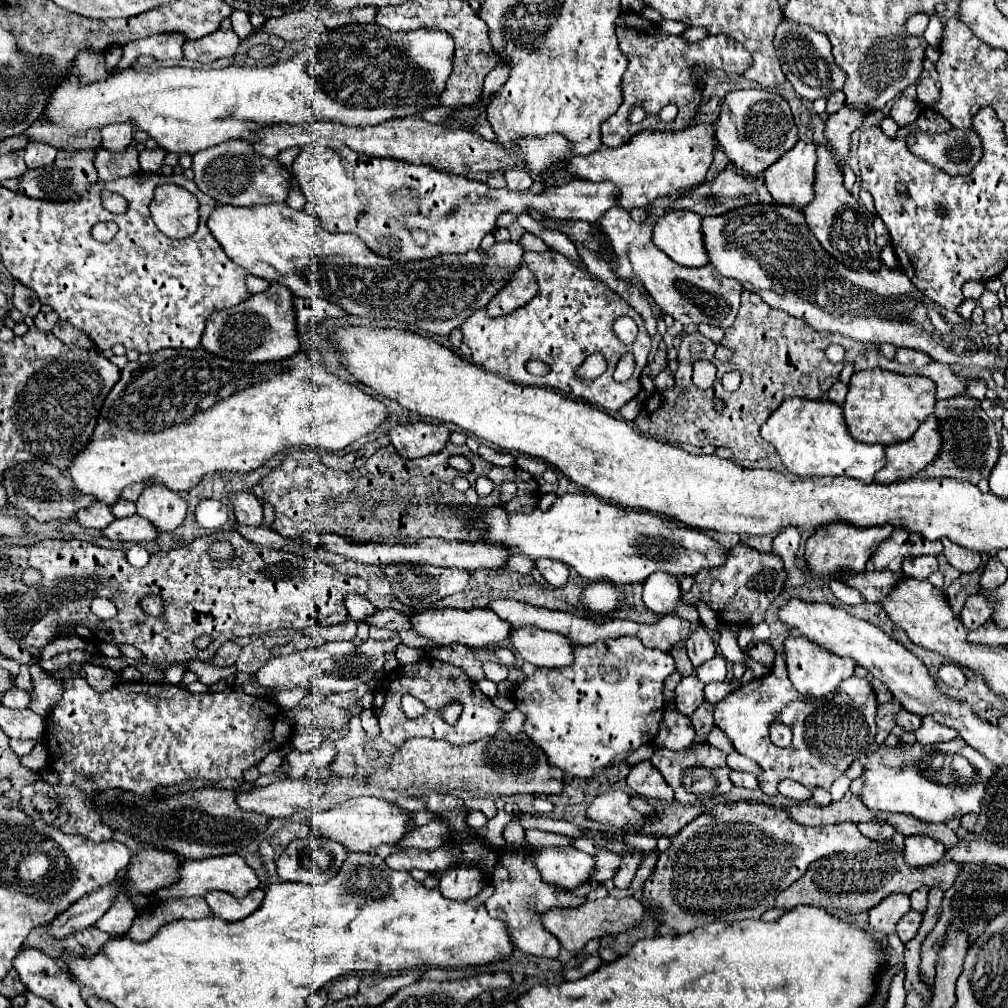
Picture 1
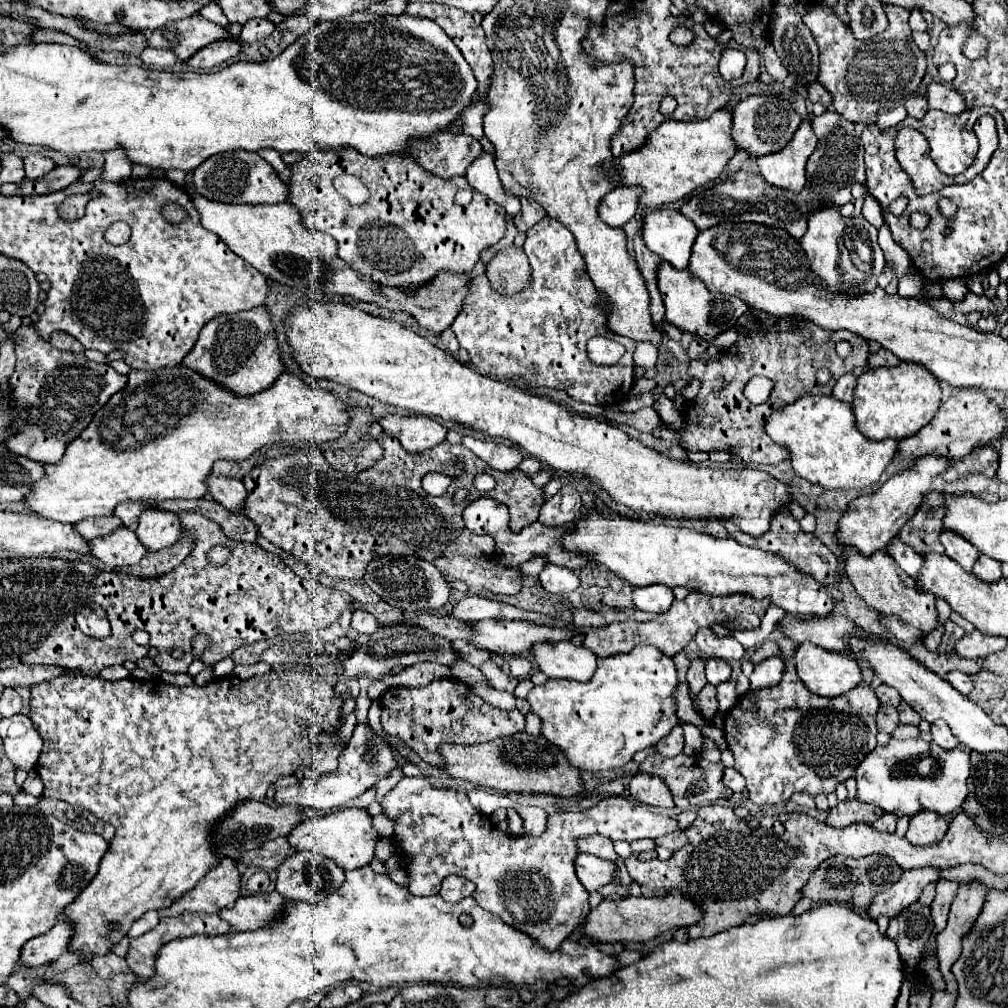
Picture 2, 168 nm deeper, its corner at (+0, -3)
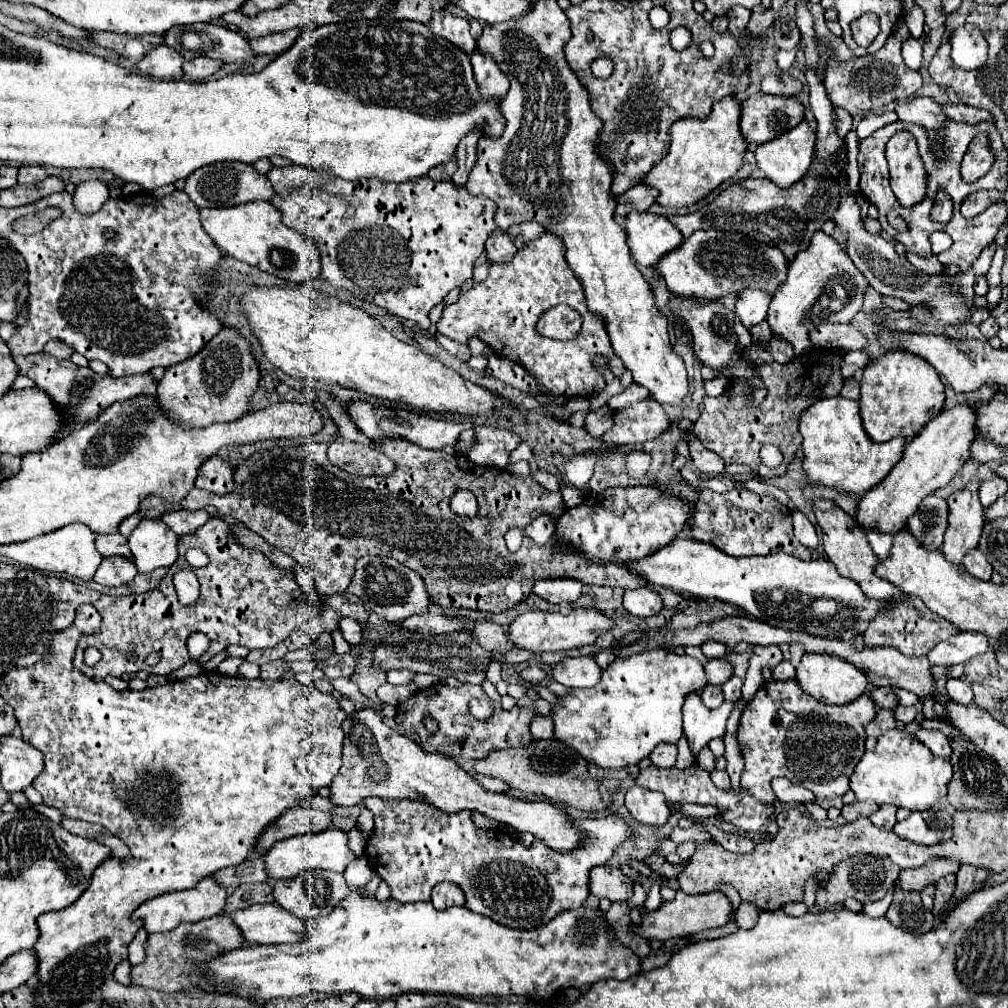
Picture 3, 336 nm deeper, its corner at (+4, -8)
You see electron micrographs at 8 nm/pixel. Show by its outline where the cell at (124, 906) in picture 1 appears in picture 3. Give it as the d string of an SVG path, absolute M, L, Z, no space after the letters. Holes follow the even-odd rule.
M123 960L123 962L121 962L117 968L115 968L115 972L113 972L115 980L117 980L119 984L125 984L125 986L129 986L129 984L131 984L129 974L131 974L131 964L129 964L127 960Z

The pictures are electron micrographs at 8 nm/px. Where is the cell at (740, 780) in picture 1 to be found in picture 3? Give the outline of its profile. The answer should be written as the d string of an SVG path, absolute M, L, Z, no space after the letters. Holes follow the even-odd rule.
M713 770L711 772L711 782L717 786L717 788L723 788L723 790L729 790L731 788L731 782L729 782L729 776L725 770Z

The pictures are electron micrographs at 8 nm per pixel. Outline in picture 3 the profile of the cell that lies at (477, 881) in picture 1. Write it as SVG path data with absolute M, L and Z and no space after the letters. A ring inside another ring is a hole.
M441 882L433 888L431 894L431 902L437 910L447 910L451 906L463 906L465 904L465 896L463 890L457 884L451 882Z

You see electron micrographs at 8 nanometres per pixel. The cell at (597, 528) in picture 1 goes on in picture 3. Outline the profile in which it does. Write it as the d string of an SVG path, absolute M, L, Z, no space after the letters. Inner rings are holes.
M675 538L655 554L631 562L629 566L641 576L647 576L655 588L663 586L675 592L689 592L703 600L723 600L743 608L759 622L783 630L805 630L807 634L831 640L855 640L867 630L871 618L883 610L889 612L893 604L867 598L853 580L839 576L833 562L827 562L827 558L813 558L811 562L803 562L789 554L733 558L693 538Z

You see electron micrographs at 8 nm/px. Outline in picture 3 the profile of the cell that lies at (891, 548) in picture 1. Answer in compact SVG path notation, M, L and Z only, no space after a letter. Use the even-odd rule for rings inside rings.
M935 494L927 496L917 512L907 520L909 532L919 538L919 542L929 548L929 550L937 550L943 544L943 534L947 530L947 502Z

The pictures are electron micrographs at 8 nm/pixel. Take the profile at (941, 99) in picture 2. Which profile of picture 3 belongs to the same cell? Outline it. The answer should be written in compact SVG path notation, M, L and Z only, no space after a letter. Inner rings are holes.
M951 104L951 106L943 106L945 114L955 120L955 122L965 122L965 124L979 124L979 122L989 122L993 120L991 114L987 110L977 110L973 106L967 104Z

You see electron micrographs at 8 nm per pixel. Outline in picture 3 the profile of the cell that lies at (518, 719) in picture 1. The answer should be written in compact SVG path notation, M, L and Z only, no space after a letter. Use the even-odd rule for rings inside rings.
M537 716L531 722L531 732L535 738L543 738L543 740L551 740L553 738L553 720L545 718L545 716Z

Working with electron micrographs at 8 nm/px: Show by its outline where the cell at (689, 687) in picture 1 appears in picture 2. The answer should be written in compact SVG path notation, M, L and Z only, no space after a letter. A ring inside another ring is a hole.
M705 685L699 693L699 697L695 697L693 701L695 709L699 711L699 715L711 717L711 713L717 713L717 699L715 699L715 687L713 685Z

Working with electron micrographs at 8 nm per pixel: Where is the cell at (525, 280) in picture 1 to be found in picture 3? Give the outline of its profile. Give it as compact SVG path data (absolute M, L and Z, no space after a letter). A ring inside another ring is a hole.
M499 228L493 230L491 236L487 238L485 250L487 250L487 258L491 262L509 262L517 252L517 248L515 248L513 240L509 238L509 234L499 230Z

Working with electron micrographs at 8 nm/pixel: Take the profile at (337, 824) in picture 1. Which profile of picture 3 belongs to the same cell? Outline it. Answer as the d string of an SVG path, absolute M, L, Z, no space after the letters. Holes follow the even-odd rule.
M329 828L319 834L307 836L293 836L289 840L277 842L271 850L263 854L265 868L267 868L267 882L271 880L291 880L299 876L303 870L333 870L343 872L345 866L355 860L351 850L347 848L347 834L339 828Z

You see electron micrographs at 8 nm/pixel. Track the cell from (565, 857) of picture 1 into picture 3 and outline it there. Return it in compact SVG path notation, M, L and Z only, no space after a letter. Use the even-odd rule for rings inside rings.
M595 866L591 870L589 890L597 898L607 898L611 902L621 902L621 900L627 900L633 894L635 882L631 880L631 890L629 890L627 880L629 878L615 866Z

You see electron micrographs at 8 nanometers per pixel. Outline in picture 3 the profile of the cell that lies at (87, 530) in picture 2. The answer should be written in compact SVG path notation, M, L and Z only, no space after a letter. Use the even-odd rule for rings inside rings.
M119 532L115 534L99 534L95 538L95 546L103 556L123 556L131 558L131 550L127 546L127 538L121 536Z

